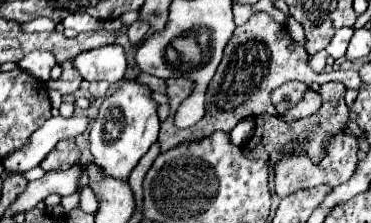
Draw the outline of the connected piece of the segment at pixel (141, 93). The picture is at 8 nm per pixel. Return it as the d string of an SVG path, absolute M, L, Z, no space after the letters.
M123 79L119 87L109 97L105 97L89 133L93 161L105 169L105 175L127 181L131 169L157 141L157 105L159 103L153 99L153 89L149 85L139 83L137 79Z

